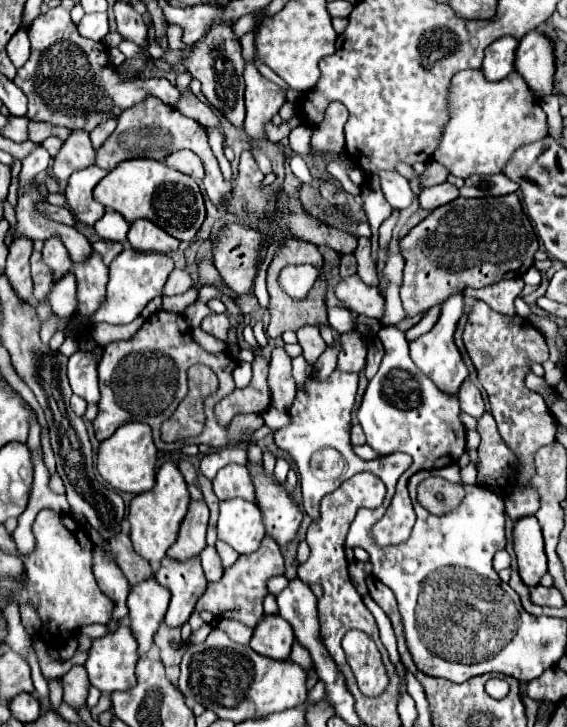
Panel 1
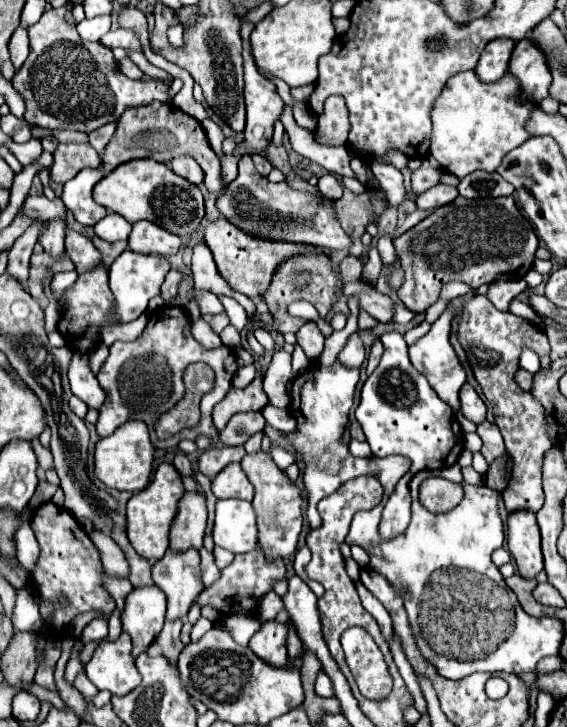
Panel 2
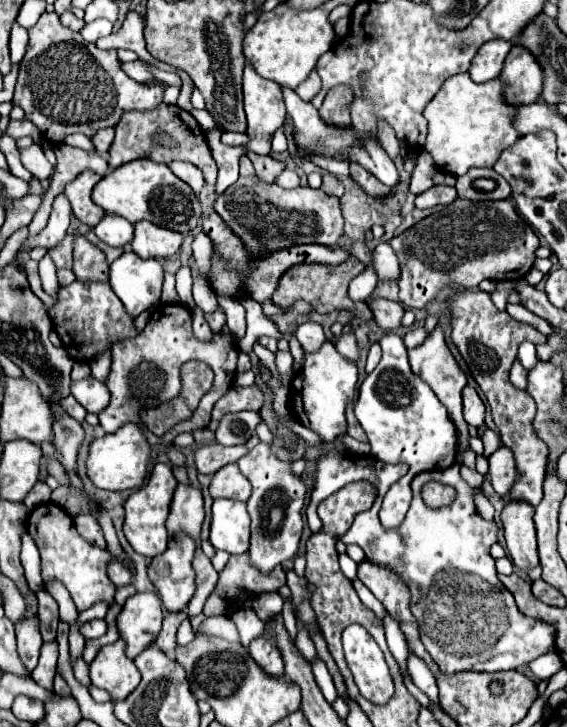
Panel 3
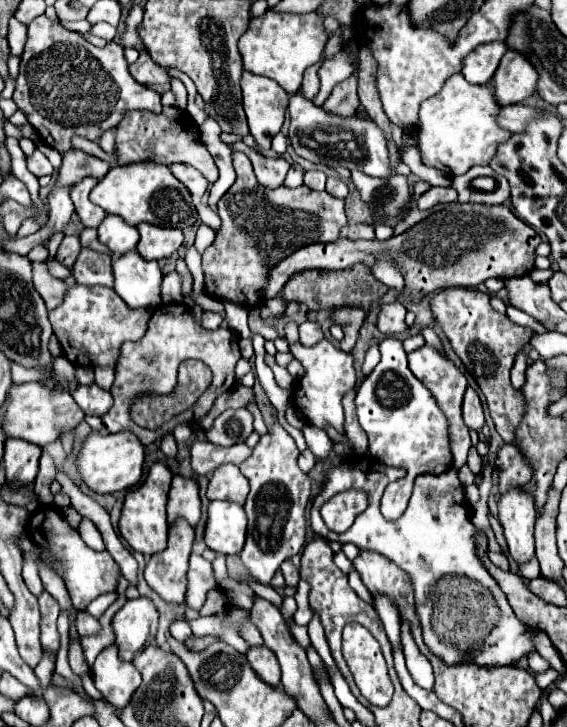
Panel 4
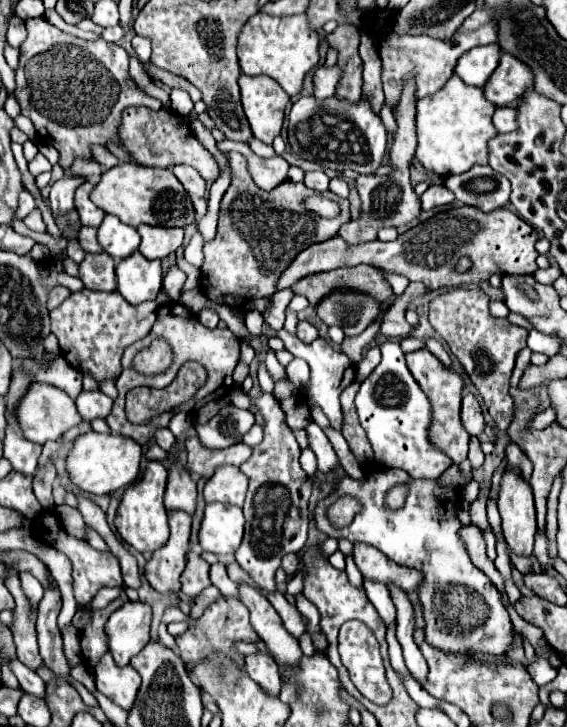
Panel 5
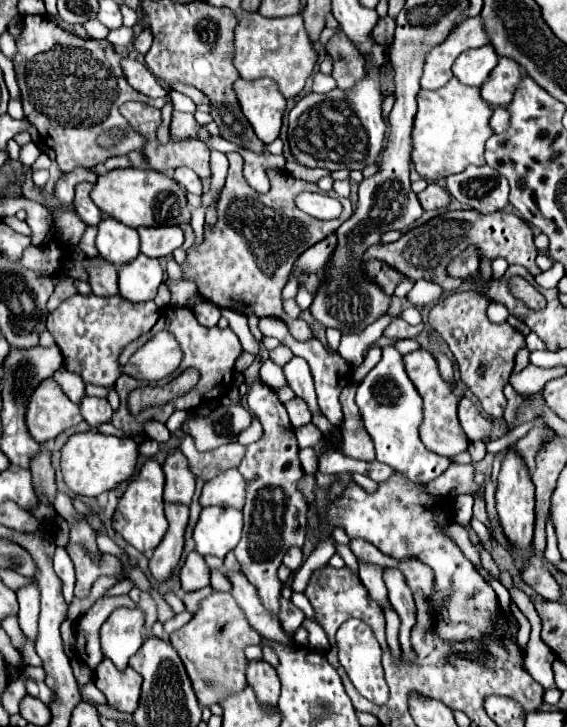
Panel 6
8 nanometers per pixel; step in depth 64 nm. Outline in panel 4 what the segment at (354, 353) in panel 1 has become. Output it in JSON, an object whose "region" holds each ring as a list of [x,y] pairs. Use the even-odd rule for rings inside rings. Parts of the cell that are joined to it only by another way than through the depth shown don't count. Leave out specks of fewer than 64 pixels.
{"region":[[[338,308],[334,312],[336,324],[340,324],[342,330],[344,330],[344,338],[340,340],[340,350],[352,352],[352,348],[358,340],[358,330],[360,330],[364,318],[366,318],[366,314],[360,308]]]}

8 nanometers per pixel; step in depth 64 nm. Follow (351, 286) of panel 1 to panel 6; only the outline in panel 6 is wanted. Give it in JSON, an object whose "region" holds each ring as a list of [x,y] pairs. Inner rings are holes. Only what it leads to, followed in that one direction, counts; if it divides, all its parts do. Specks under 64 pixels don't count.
{"region":[[[396,314],[396,316],[392,316],[392,322],[390,322],[390,326],[384,330],[384,336],[386,338],[390,338],[390,340],[400,340],[400,338],[416,338],[420,332],[422,332],[422,324],[418,324],[418,326],[410,326],[408,322],[404,322],[402,318],[400,318],[400,314]]]}

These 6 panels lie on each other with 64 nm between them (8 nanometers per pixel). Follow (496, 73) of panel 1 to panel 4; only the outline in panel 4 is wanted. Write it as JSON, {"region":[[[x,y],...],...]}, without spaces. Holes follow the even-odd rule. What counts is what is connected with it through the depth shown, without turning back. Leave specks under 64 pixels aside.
{"region":[[[488,42],[476,48],[466,60],[462,74],[472,84],[486,84],[492,80],[494,72],[498,70],[498,64],[502,56],[506,54],[508,44],[506,42]]]}

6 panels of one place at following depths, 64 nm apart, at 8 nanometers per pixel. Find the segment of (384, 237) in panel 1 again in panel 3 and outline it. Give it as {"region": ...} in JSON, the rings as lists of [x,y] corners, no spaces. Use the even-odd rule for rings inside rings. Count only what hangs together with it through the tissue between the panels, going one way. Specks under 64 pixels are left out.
{"region":[[[380,242],[374,248],[374,266],[376,266],[380,280],[396,280],[400,276],[398,258],[388,242]]]}

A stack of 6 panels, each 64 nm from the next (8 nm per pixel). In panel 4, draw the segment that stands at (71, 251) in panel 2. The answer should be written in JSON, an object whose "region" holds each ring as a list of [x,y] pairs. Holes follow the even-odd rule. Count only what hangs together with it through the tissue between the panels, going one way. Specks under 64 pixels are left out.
{"region":[[[82,246],[80,254],[74,262],[72,268],[72,276],[76,278],[78,284],[84,286],[112,286],[112,266],[110,266],[112,258],[108,254],[100,254],[92,248]]]}

